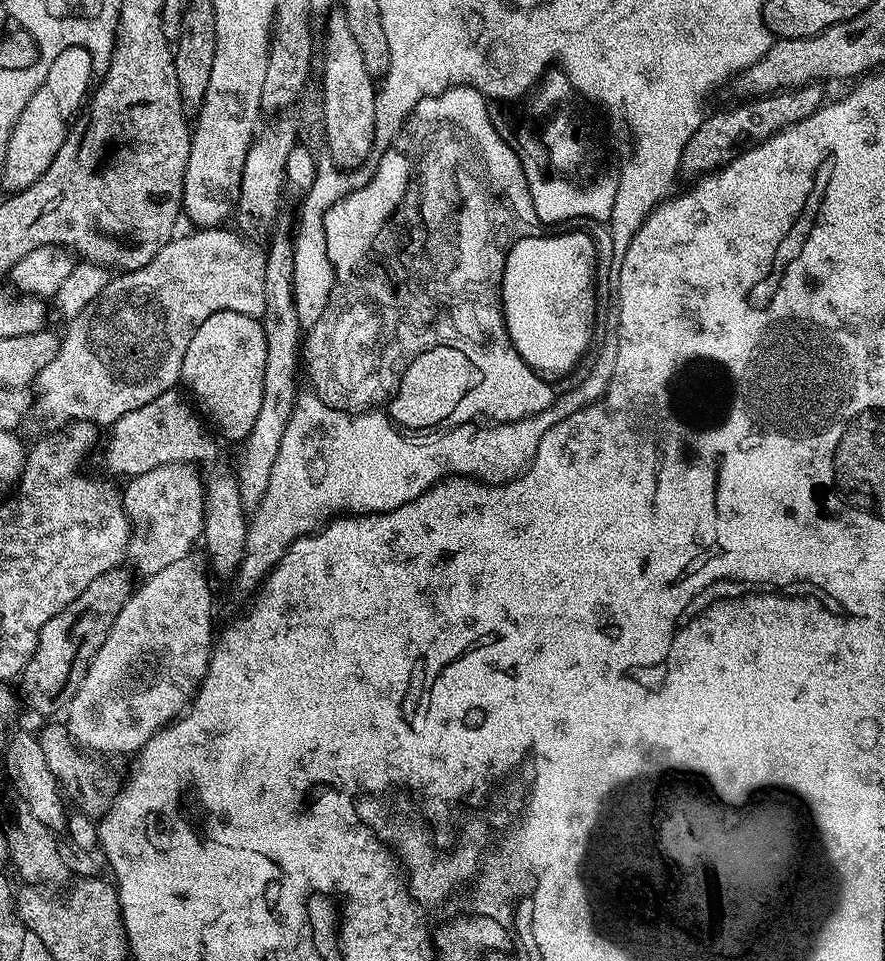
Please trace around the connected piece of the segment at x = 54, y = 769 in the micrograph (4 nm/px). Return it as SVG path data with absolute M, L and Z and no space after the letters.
M48 720L44 722L41 732L37 733L37 740L40 749L46 760L46 766L61 787L66 788L70 782L70 776L78 792L79 809L90 818L99 818L108 812L122 786L117 772L104 762L100 762L97 757L82 751L72 740L63 723L58 720Z

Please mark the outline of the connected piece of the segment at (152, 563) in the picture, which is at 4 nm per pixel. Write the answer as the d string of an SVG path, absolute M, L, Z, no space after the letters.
M163 464L146 474L133 476L122 490L122 507L130 521L127 559L136 563L141 577L166 570L193 551L204 531L206 484L191 464Z

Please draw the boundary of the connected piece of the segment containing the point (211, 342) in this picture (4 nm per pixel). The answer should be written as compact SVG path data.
M237 312L210 314L210 318L206 318L206 322L194 330L194 338L190 338L190 346L186 346L180 378L183 387L188 387L196 395L195 403L204 407L203 415L216 423L217 433L220 431L228 440L247 440L250 430L254 430L254 418L258 418L258 409L262 406L262 378L266 378L266 334L263 323L257 317Z

